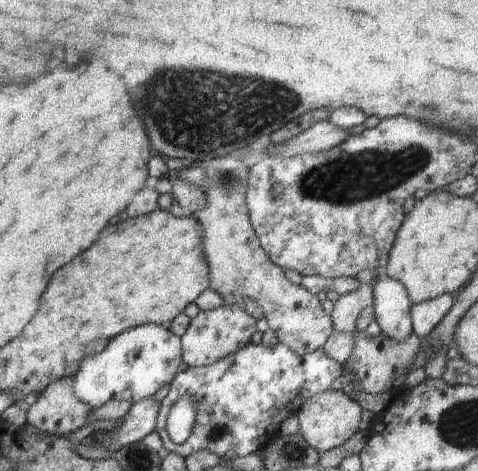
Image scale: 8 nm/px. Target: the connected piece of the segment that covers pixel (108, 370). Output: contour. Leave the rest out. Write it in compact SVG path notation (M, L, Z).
M144 324L117 334L100 354L86 356L74 374L74 394L90 408L100 408L110 400L143 402L162 386L170 384L182 364L181 337L164 325Z

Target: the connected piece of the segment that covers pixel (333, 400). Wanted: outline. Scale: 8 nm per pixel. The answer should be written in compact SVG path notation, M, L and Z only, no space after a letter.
M346 389L330 390L318 393L304 401L299 408L296 418L300 425L299 433L319 454L338 448L348 442L359 430L361 406L353 399Z

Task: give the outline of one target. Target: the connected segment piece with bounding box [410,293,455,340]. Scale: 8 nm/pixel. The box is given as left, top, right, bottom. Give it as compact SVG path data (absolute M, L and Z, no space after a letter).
M444 293L436 298L411 304L410 316L413 333L423 340L427 337L452 308L455 294Z

